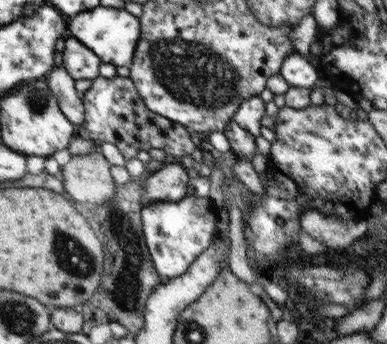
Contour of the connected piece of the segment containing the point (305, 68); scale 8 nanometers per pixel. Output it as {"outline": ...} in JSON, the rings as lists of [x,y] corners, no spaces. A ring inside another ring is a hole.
{"outline":[[[296,51],[284,58],[279,74],[292,87],[312,88],[319,82],[319,70]]]}

